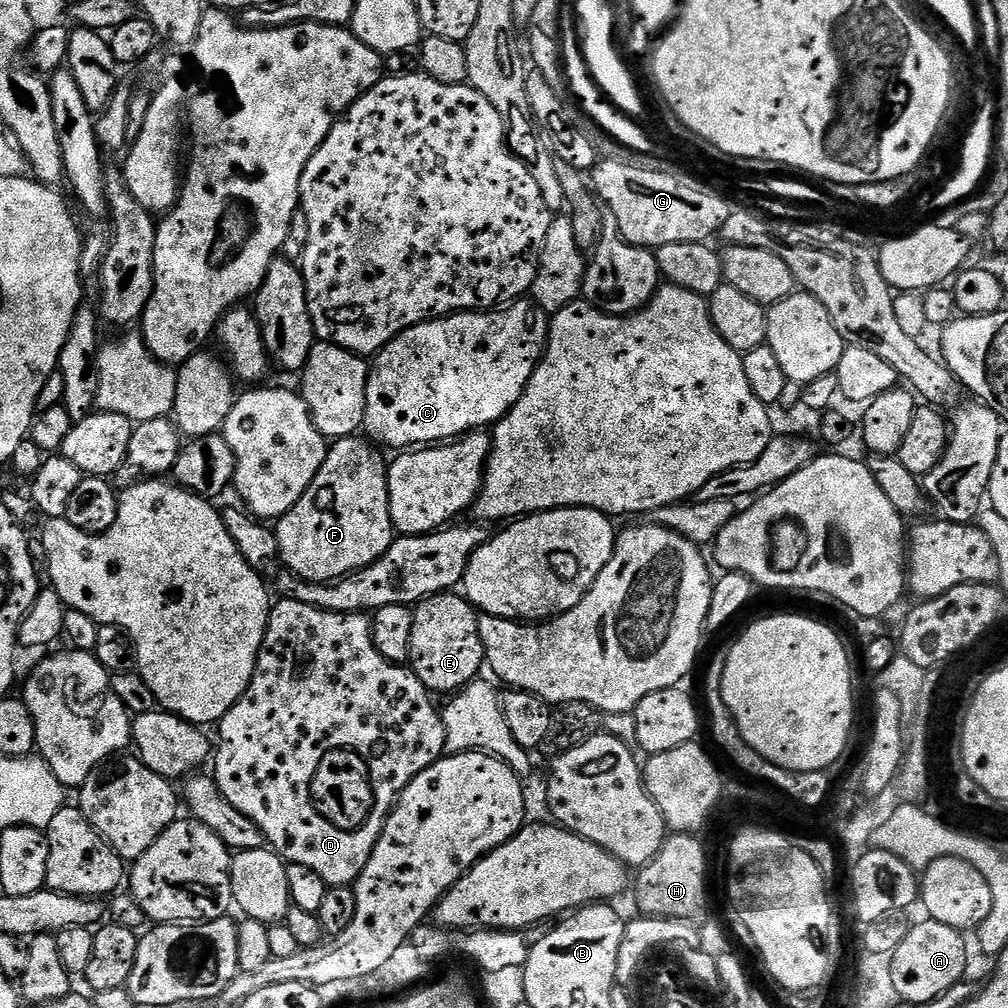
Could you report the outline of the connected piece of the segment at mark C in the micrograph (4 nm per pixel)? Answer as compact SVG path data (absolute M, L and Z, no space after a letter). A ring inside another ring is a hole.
M520 298L499 310L454 312L399 332L371 361L363 431L369 432L367 435L385 449L412 450L417 446L451 442L465 432L499 424L518 398L522 398L544 355L549 323L549 313L543 312L531 299Z

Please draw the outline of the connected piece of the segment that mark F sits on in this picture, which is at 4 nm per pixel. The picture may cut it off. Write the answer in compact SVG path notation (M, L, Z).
M354 435L335 441L329 447L328 456L322 462L318 474L314 474L314 482L310 482L310 486L302 494L302 498L298 498L296 505L286 515L275 521L274 531L278 538L280 562L285 569L288 567L287 571L293 576L299 576L302 580L313 580L315 584L320 584L323 580L339 580L340 577L346 576L350 572L356 572L359 568L365 568L373 564L393 542L394 529L390 518L390 510L388 509L388 464L386 460L380 457L381 449L379 447L373 446L367 439L364 439L365 441L360 439L359 435Z

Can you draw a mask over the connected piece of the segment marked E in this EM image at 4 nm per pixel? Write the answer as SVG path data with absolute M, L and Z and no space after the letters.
M455 591L428 596L415 605L407 663L410 671L428 687L429 693L455 694L481 675L480 667L483 669L486 661L476 629L477 619L477 609Z

